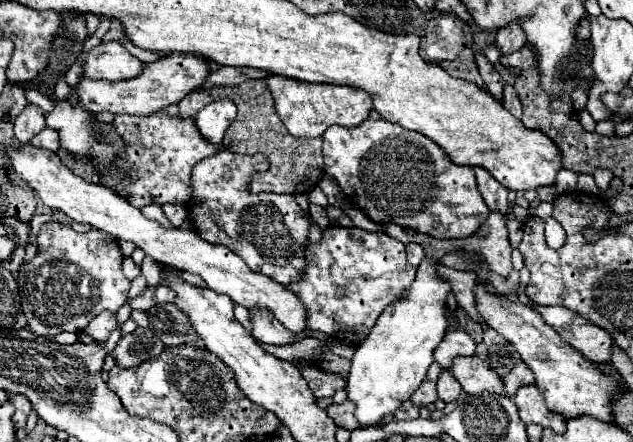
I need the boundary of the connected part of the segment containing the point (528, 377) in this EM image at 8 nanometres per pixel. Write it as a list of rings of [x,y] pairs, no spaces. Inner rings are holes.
[[[519,362],[519,364],[503,378],[503,388],[505,388],[505,394],[507,394],[509,398],[513,398],[513,396],[515,396],[515,390],[517,390],[519,386],[533,384],[533,382],[535,382],[533,372],[531,372],[523,362]]]

